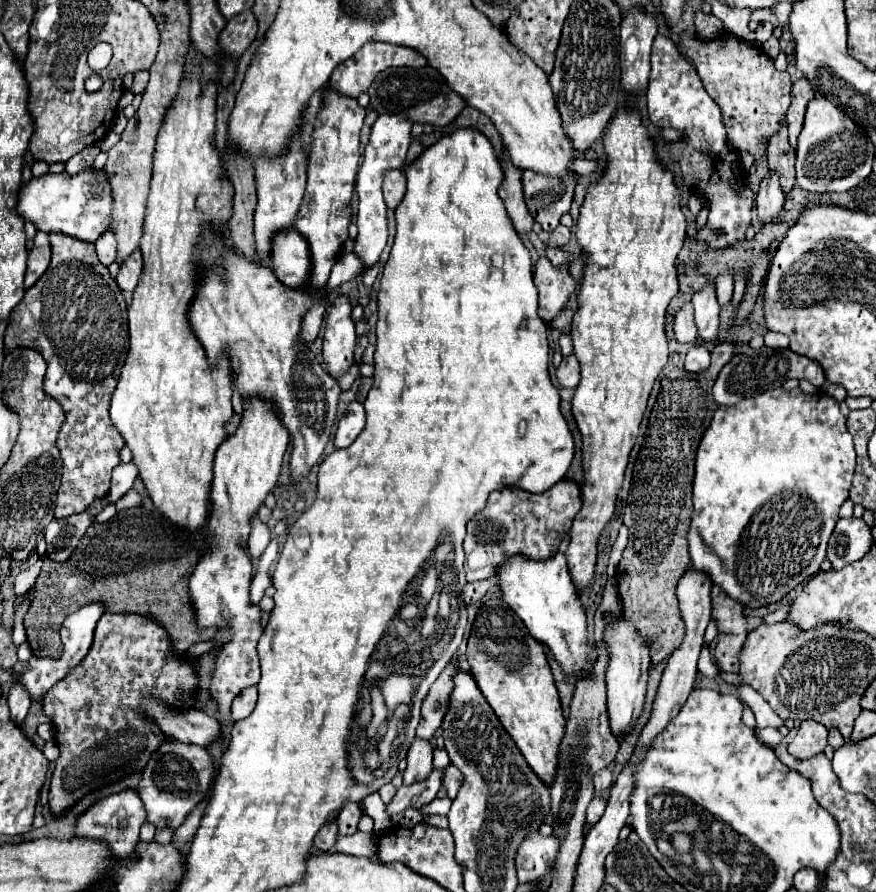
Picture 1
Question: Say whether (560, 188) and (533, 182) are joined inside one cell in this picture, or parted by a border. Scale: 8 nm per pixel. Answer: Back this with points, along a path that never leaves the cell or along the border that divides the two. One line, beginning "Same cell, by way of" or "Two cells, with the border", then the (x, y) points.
Same cell, by way of (547, 186)

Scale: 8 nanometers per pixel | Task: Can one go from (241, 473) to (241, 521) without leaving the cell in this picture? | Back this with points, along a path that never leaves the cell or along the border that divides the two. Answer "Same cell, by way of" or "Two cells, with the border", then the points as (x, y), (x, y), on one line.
Same cell, by way of (237, 497)

